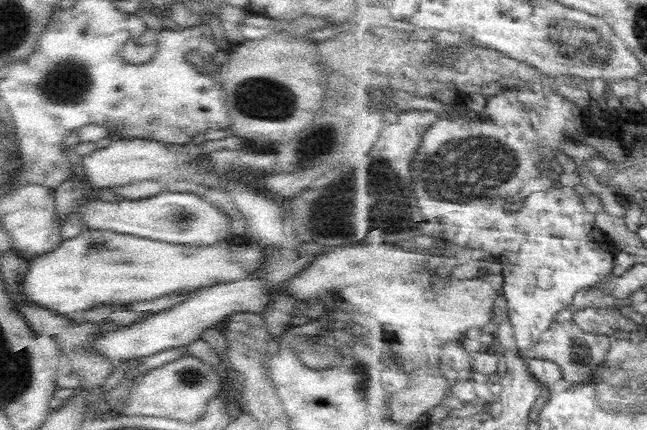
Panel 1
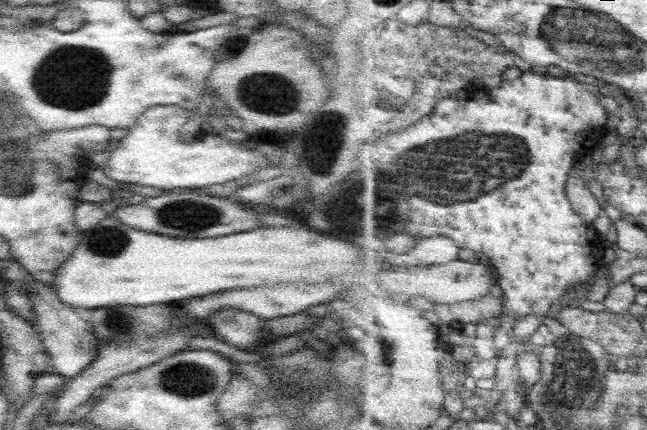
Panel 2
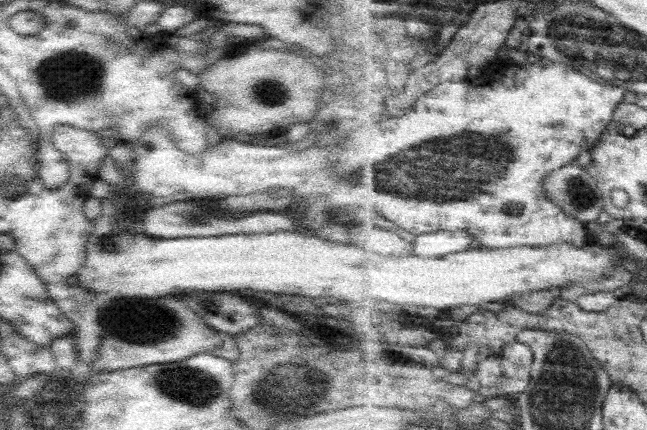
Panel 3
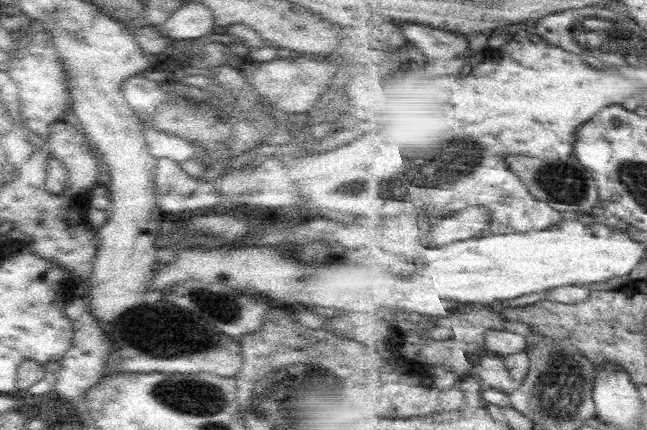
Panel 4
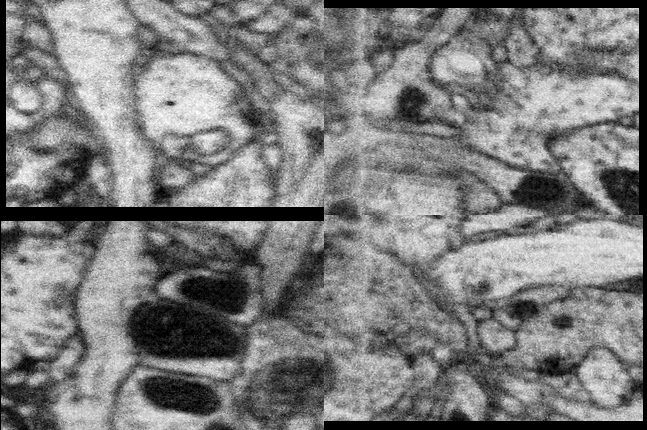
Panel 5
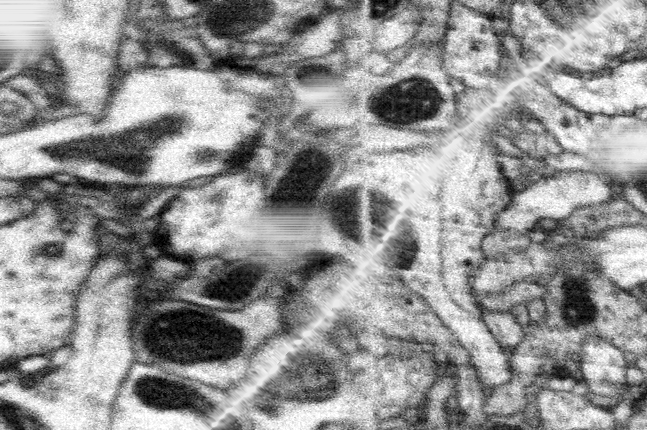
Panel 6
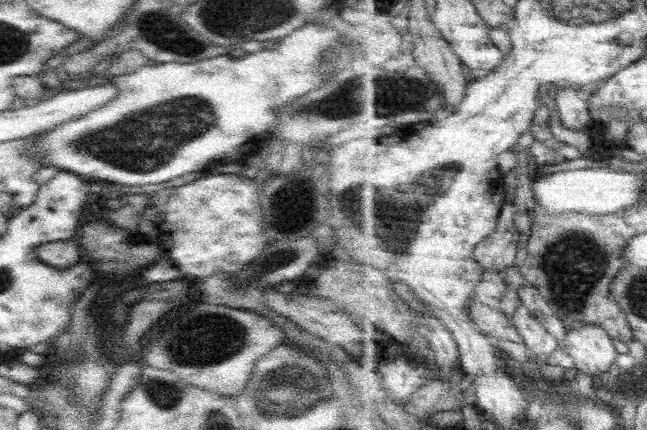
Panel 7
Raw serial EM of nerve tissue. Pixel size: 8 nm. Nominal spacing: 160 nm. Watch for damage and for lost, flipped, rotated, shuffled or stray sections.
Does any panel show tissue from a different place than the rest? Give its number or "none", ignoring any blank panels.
none

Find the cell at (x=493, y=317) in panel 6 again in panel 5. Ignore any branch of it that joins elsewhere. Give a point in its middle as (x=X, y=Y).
(x=494, y=338)

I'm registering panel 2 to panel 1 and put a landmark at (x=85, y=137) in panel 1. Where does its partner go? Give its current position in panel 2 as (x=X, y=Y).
(x=92, y=135)

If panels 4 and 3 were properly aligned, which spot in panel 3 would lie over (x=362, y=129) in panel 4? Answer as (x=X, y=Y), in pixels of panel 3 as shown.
(x=358, y=120)

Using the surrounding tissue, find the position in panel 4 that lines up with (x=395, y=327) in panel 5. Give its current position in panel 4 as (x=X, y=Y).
(x=403, y=345)

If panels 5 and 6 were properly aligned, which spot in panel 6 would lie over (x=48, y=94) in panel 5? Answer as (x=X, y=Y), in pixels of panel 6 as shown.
(x=39, y=107)

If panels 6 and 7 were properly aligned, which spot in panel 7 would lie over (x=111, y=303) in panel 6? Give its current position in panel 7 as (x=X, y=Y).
(x=115, y=299)

